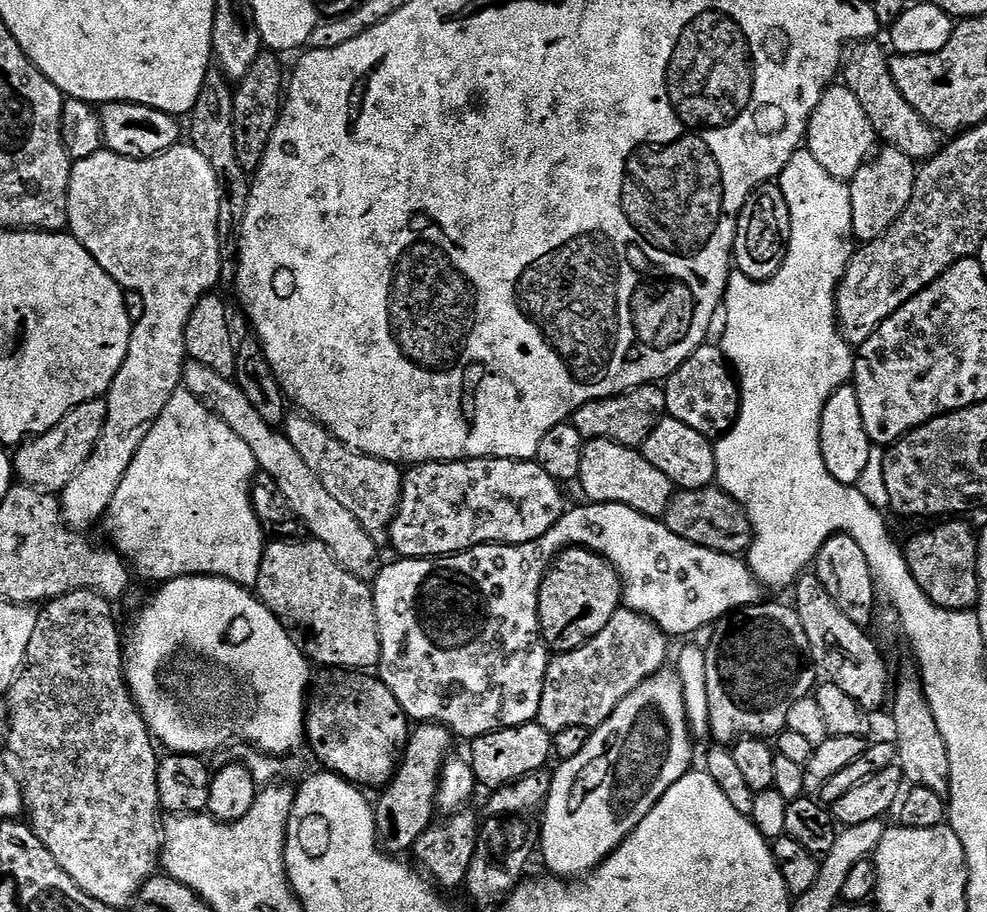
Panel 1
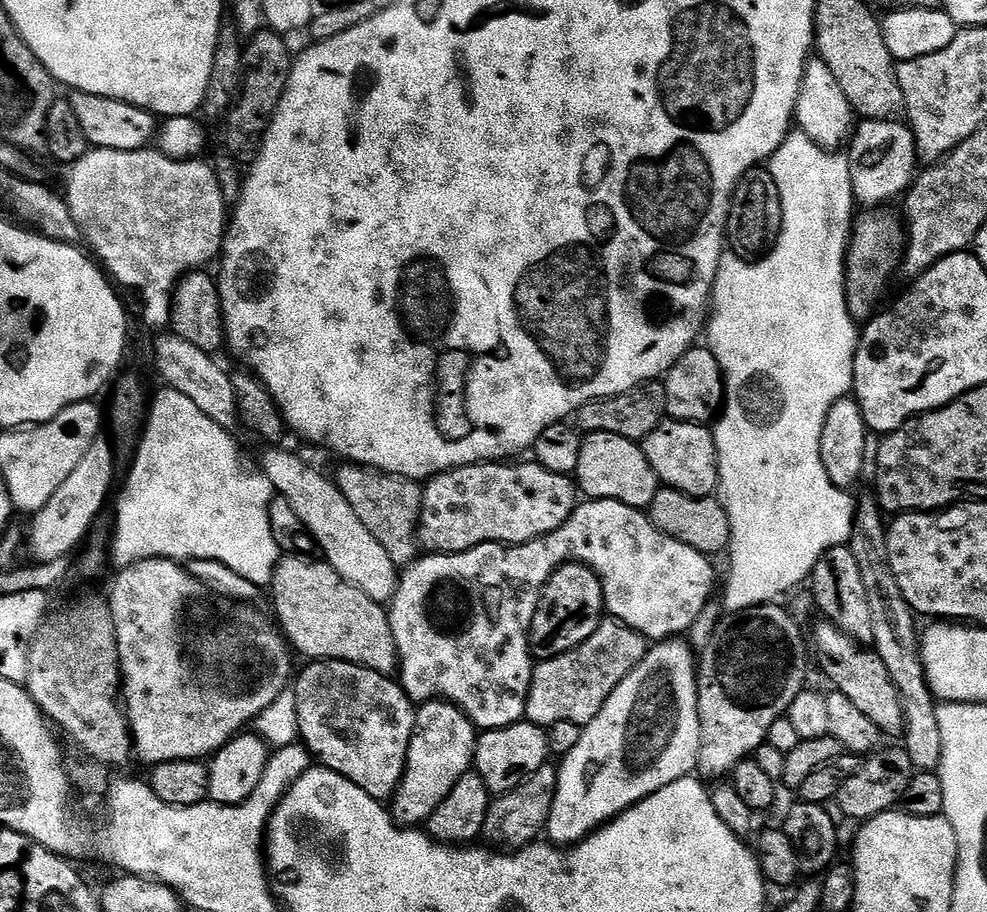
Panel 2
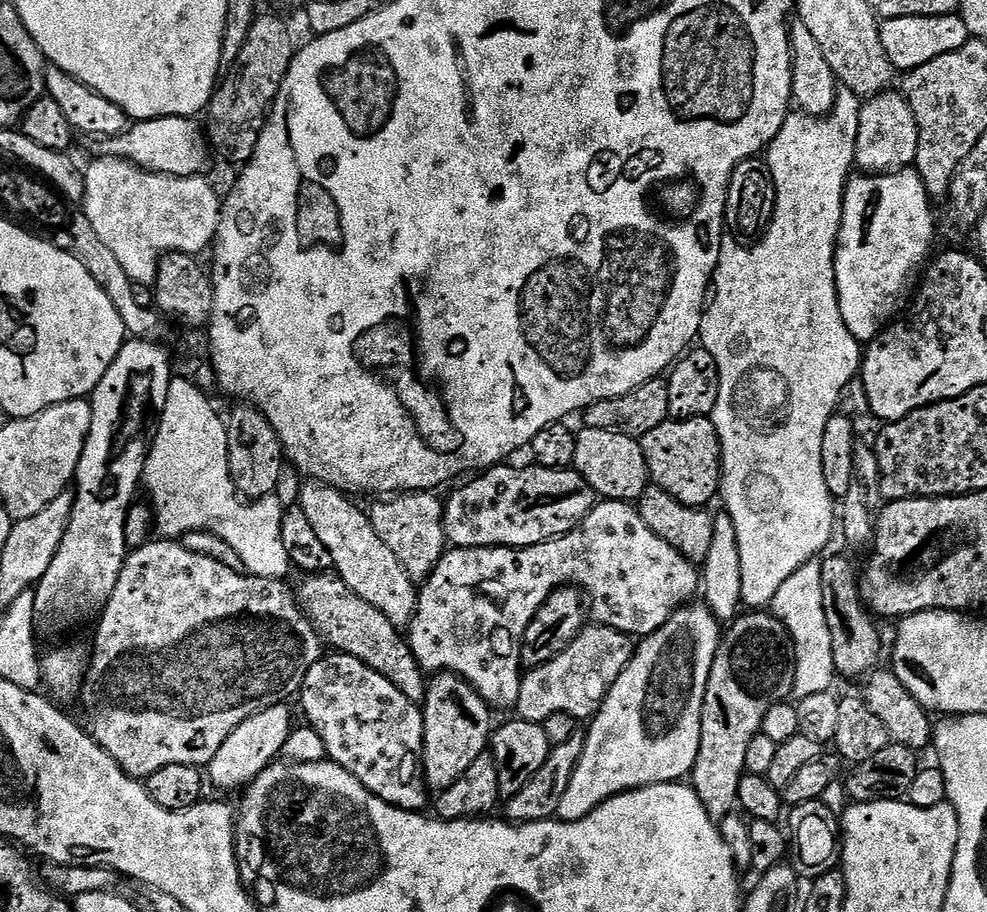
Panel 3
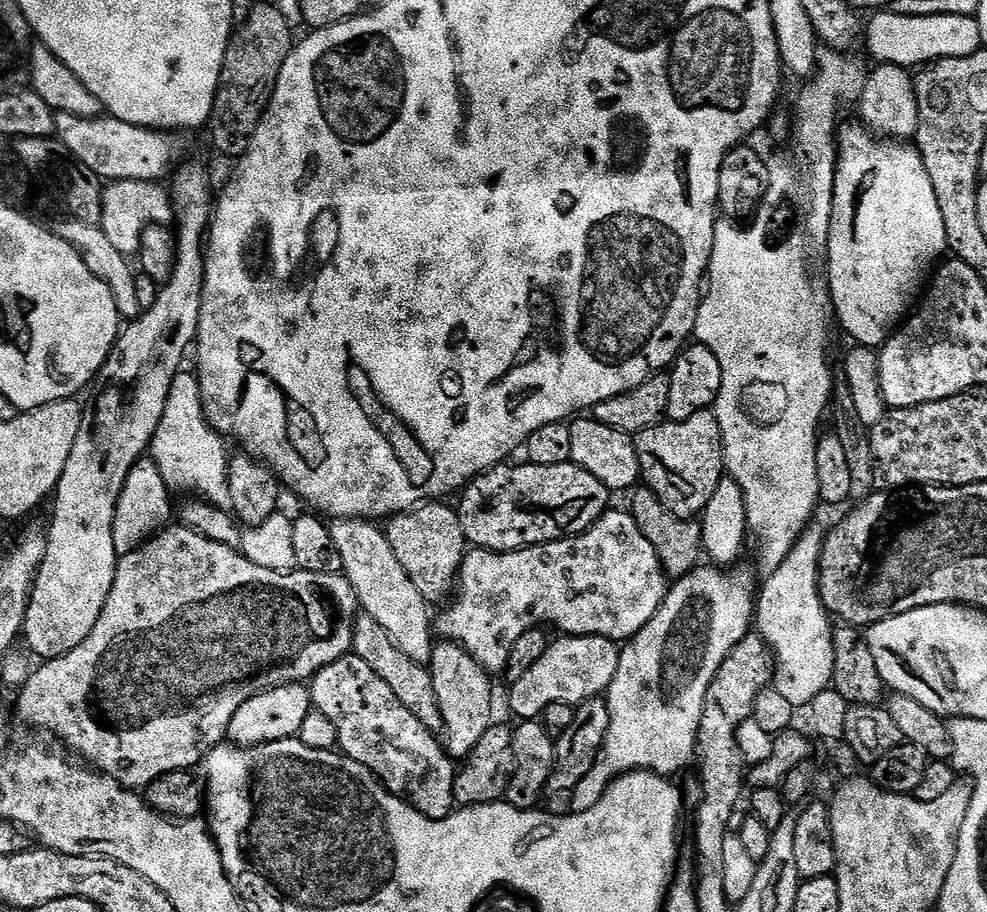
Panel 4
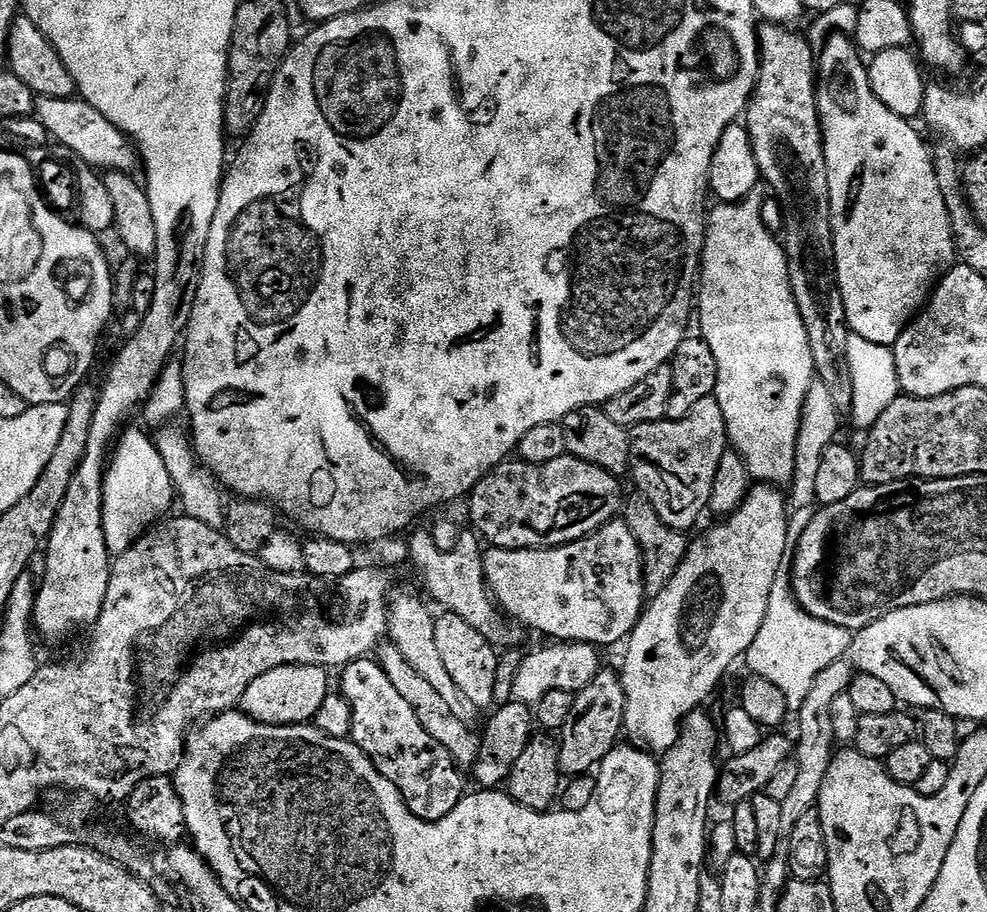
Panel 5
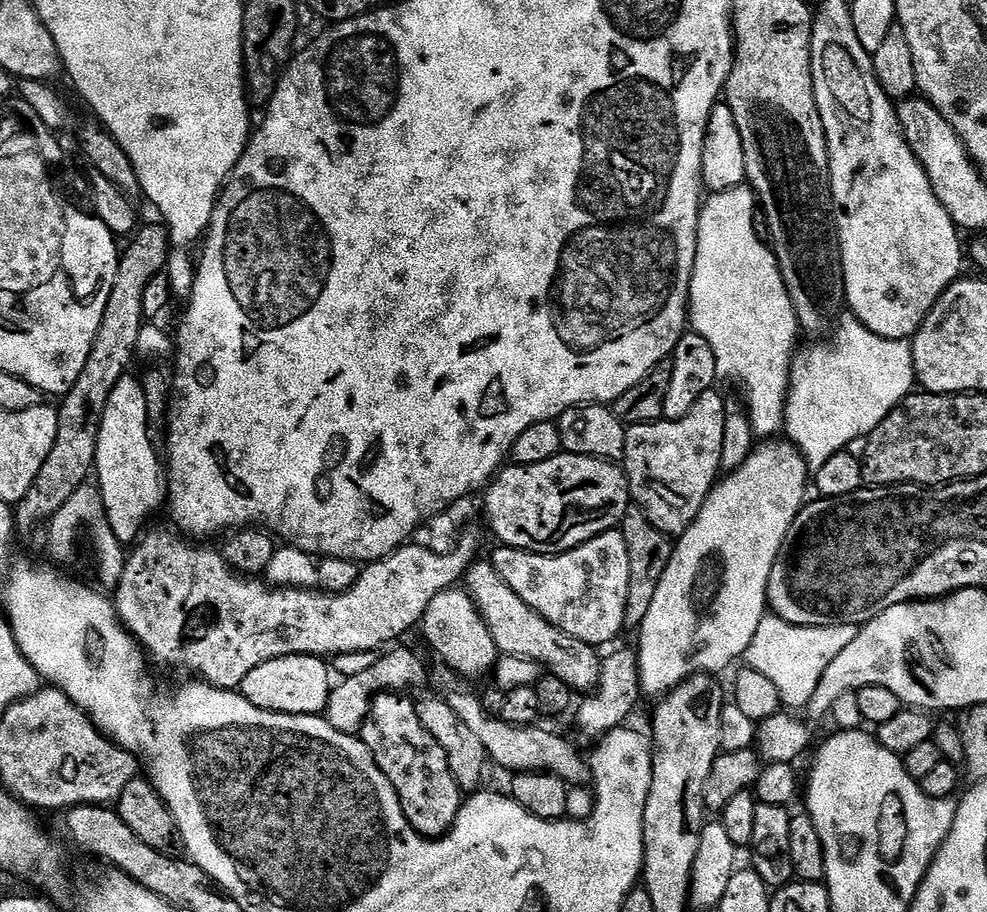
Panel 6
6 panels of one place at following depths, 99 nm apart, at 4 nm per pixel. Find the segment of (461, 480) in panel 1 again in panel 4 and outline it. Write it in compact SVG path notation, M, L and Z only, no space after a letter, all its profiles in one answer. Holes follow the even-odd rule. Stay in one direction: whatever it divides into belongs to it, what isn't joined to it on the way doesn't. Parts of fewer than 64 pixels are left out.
M527 462L497 464L467 485L460 498L458 511L465 541L477 548L487 548L489 552L516 552L519 548L549 544L555 540L564 540L567 536L576 536L579 532L585 532L610 508L608 488L602 486L594 474L586 474L586 470L571 462L558 466L538 466Z

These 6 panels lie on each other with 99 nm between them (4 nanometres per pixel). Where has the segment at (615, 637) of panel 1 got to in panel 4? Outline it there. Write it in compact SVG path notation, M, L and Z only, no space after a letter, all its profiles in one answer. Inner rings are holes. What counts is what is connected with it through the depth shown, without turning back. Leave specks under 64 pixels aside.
M567 634L553 639L548 645L546 654L522 674L520 680L515 681L512 687L512 700L520 704L521 721L536 720L543 717L546 706L551 704L571 704L573 706L584 703L585 700L594 700L603 697L608 687L614 682L614 674L618 674L618 662L622 651L621 645L605 636L570 636Z

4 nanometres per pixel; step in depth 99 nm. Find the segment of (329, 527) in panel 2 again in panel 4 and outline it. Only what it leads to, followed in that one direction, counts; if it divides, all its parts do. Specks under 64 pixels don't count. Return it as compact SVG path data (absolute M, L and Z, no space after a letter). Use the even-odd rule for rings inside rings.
M357 518L338 520L331 525L334 546L338 546L338 554L342 554L343 575L348 577L352 589L355 590L357 603L368 615L390 634L394 646L414 658L414 662L427 665L432 658L434 647L434 630L429 603L415 589L414 582L398 562L390 546L385 531L375 523Z

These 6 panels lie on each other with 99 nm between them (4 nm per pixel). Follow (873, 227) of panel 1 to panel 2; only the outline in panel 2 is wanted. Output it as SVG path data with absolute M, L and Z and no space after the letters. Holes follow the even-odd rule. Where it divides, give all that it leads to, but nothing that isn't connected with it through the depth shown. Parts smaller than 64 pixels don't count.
M861 119L855 125L846 148L848 165L850 166L850 182L852 194L857 205L865 204L868 210L876 210L888 206L895 196L903 197L911 188L917 175L918 153L916 139L907 123L895 120Z

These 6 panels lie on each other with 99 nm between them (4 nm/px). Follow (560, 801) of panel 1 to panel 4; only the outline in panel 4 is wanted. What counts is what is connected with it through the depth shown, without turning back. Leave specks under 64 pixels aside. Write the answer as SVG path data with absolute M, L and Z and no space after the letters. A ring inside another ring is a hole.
M701 566L669 587L654 618L650 618L650 622L642 626L638 635L623 645L618 674L614 674L614 682L606 693L610 730L604 739L604 749L600 751L599 760L590 774L586 774L586 778L582 778L582 782L578 782L570 794L572 812L585 812L593 808L608 785L625 772L654 772L661 778L667 778L682 771L691 760L693 763L698 752L706 690L710 690L710 682L714 682L714 674L718 674L718 666L722 666L726 654L730 654L730 650L734 650L734 646L738 646L738 642L749 635L754 624L754 605L757 599L758 584L740 566L731 570Z

